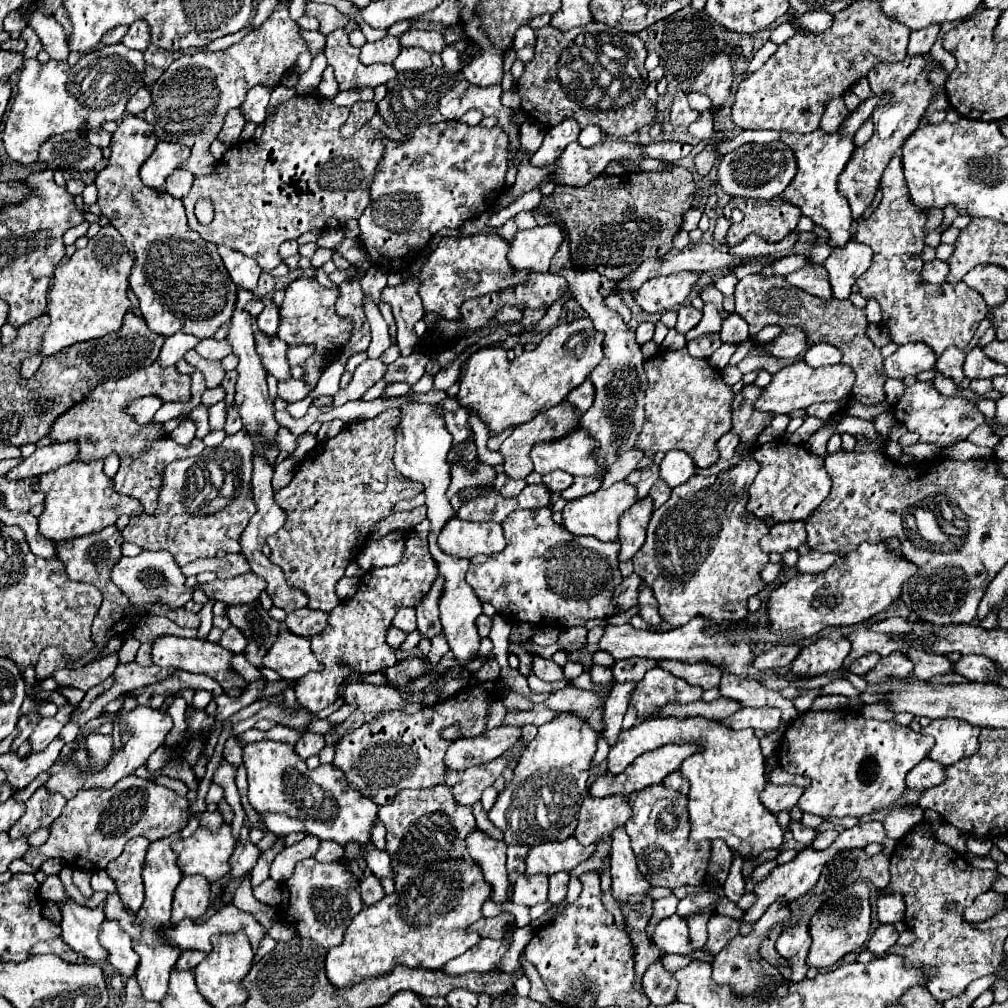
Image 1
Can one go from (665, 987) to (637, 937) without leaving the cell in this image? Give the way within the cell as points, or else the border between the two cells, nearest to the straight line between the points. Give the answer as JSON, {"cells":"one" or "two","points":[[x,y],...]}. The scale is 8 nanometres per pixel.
{"cells":"two","points":[[641,988],[642,979],[645,975],[645,972],[647,971],[647,968],[649,968],[651,964],[660,961]]}

